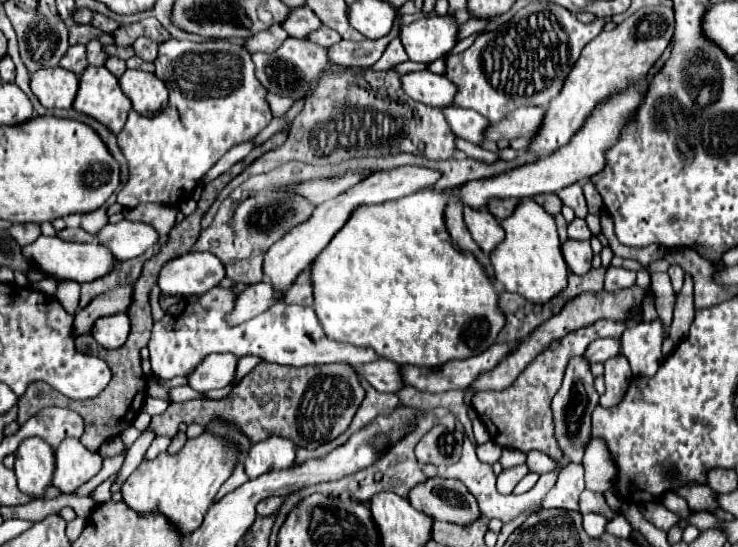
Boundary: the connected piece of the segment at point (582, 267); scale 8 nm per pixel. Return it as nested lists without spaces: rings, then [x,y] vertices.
[[[566,240],[562,246],[564,262],[568,264],[568,270],[576,276],[584,276],[592,268],[592,248],[590,242],[572,242]]]

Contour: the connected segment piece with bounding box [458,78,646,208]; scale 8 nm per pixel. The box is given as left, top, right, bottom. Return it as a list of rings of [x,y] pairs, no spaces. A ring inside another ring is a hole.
[[[646,78],[642,82],[638,82],[636,86],[632,86],[632,90],[626,90],[626,94],[610,98],[608,102],[600,104],[592,112],[592,118],[588,118],[586,126],[580,128],[578,134],[570,140],[570,144],[562,146],[554,154],[550,154],[538,162],[514,168],[514,170],[500,174],[496,178],[486,178],[486,180],[476,180],[476,182],[464,184],[464,188],[458,190],[462,194],[460,200],[464,204],[474,206],[474,208],[484,208],[488,198],[498,198],[498,196],[524,198],[524,196],[536,196],[536,194],[544,194],[544,192],[558,192],[558,190],[562,190],[574,182],[582,182],[584,178],[598,174],[604,168],[604,150],[612,142],[616,142],[626,120],[636,110],[636,106],[640,106],[640,100],[644,96],[644,92],[642,92],[644,86],[646,86]]]

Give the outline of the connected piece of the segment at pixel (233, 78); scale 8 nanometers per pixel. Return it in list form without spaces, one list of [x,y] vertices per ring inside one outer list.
[[[168,40],[160,44],[158,58],[154,62],[156,76],[166,84],[170,92],[168,106],[156,116],[128,114],[128,120],[118,134],[118,144],[128,160],[130,178],[118,194],[118,204],[124,208],[136,208],[142,202],[158,202],[178,206],[186,202],[200,182],[200,178],[234,146],[252,140],[272,120],[268,102],[264,102],[264,86],[256,82],[254,64],[250,52],[244,46],[236,46],[228,40],[206,40],[206,42],[180,42]]]

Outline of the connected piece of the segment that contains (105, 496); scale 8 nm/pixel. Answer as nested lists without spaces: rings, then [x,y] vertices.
[[[117,473],[113,474],[105,480],[100,486],[97,486],[92,490],[90,498],[92,498],[96,503],[104,503],[112,498],[111,486],[117,478]]]

